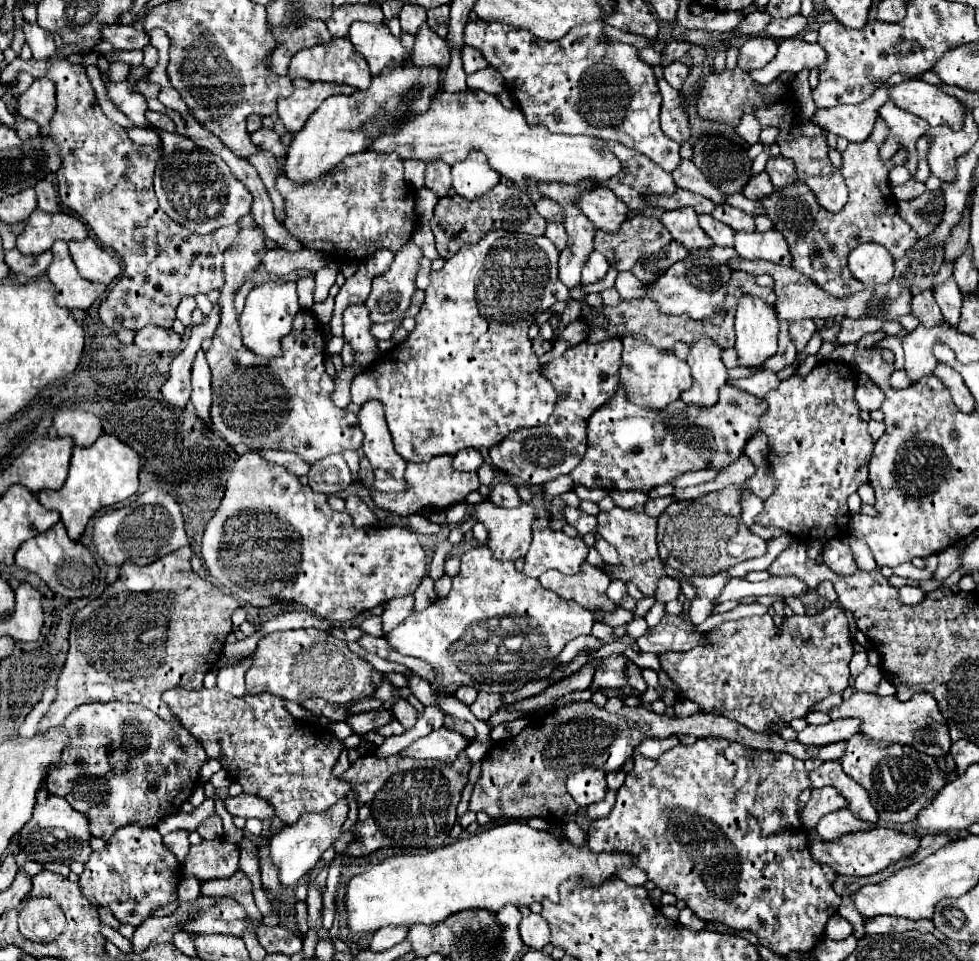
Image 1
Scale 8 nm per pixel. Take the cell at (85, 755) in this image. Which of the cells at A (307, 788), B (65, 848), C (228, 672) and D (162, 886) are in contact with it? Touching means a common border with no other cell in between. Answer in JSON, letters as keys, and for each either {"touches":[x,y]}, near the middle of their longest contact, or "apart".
{"A":{"touches":[193,735]},"B":{"touches":[75,809]},"C":"apart","D":{"touches":[128,825]}}

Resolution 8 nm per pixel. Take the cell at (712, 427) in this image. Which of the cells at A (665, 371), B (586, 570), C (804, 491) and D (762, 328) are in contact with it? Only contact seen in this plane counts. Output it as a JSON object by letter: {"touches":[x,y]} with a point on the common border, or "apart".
{"A":{"touches":[642,405]},"B":"apart","C":{"touches":[763,413]},"D":"apart"}

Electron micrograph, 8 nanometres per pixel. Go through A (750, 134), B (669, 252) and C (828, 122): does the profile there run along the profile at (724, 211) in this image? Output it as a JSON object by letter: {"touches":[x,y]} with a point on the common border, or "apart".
{"A":"apart","B":"apart","C":"apart"}

